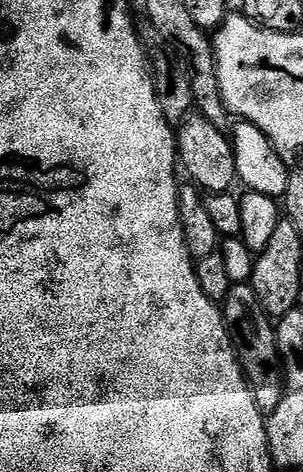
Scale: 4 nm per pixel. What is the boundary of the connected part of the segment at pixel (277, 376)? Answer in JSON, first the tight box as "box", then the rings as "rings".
{"box":[222,284,286,415],"rings":[[[233,284],[222,303],[224,326],[232,340],[232,350],[240,363],[240,370],[248,381],[254,395],[258,411],[265,415],[272,413],[274,407],[284,398],[286,386],[282,376],[280,352],[276,346],[276,326],[273,318],[265,313],[258,303],[251,284]]]}

